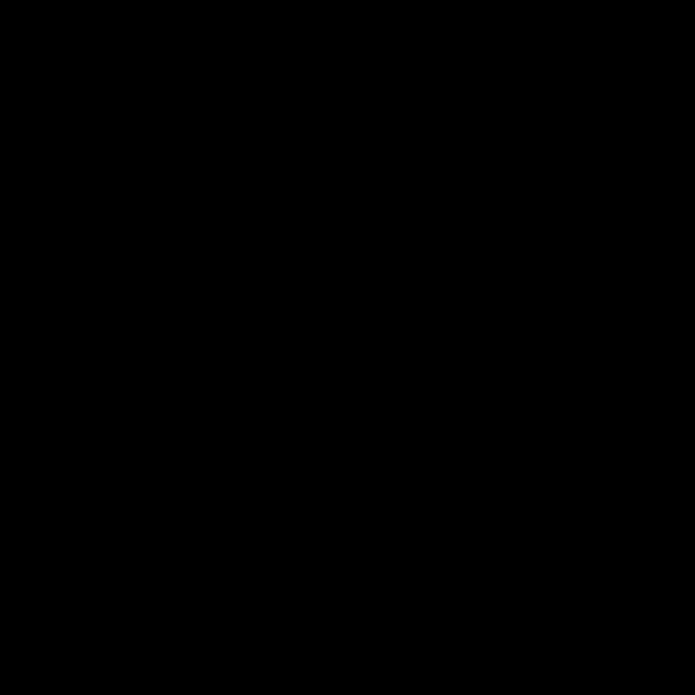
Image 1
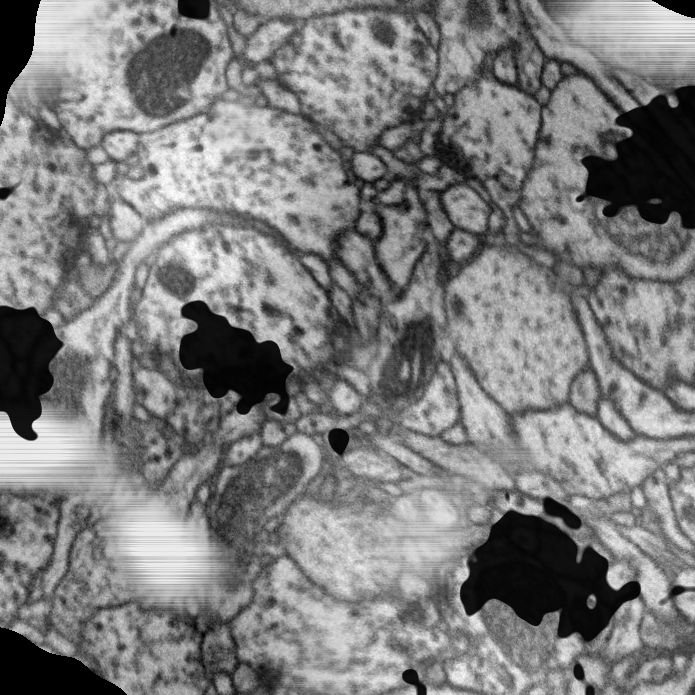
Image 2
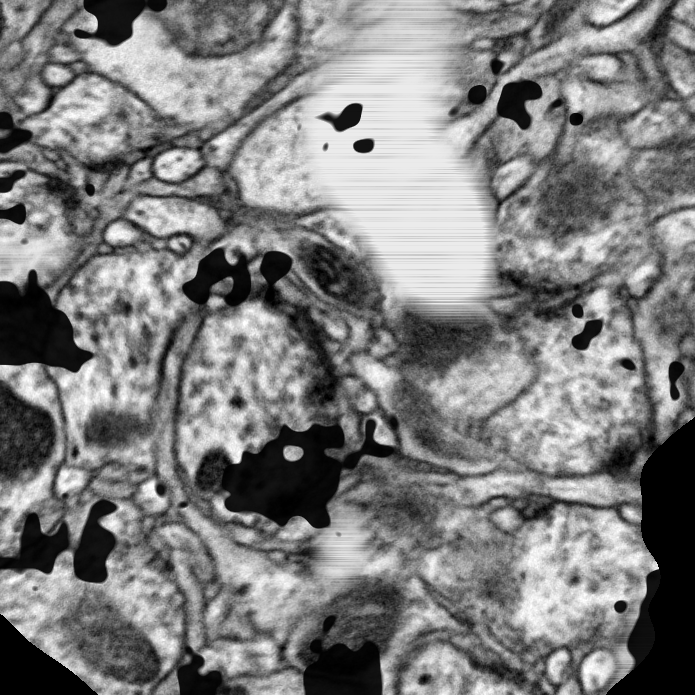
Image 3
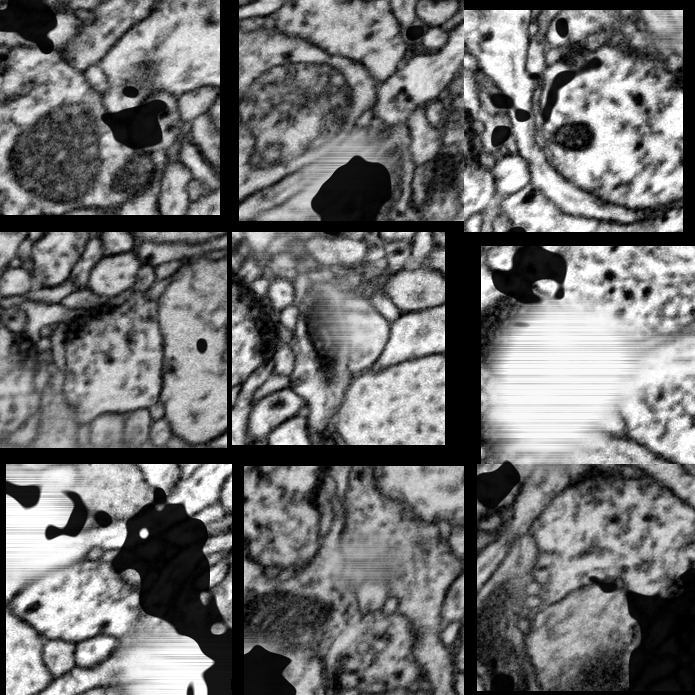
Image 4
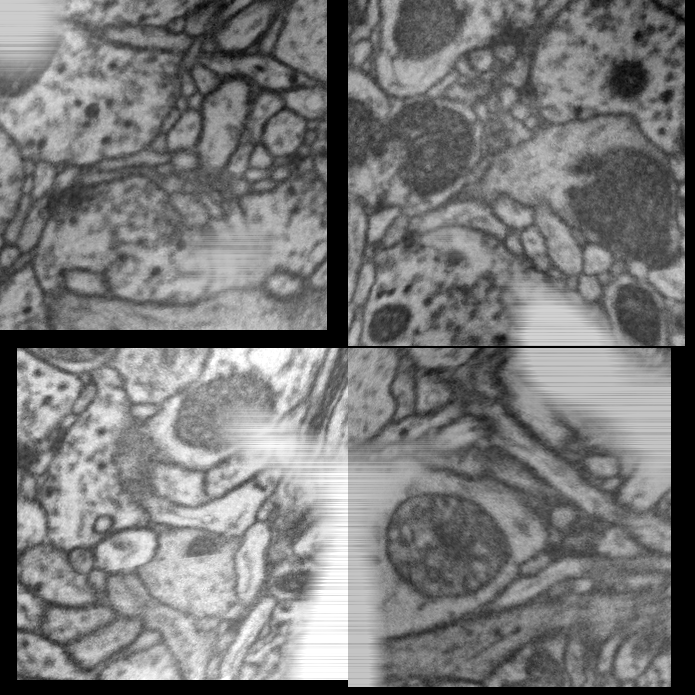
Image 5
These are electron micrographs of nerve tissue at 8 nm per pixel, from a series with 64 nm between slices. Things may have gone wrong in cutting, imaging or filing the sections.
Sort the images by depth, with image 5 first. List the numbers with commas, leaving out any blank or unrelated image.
5, 3, 4, 2

